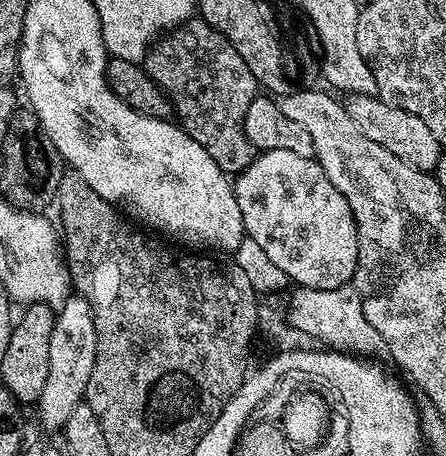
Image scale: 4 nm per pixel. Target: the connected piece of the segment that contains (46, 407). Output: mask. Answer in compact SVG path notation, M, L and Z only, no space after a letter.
M68 295L55 313L53 334L49 338L49 376L45 378L45 386L37 401L39 420L45 427L62 429L69 414L73 414L73 410L77 410L77 406L84 403L96 354L97 336L93 310L84 296Z

